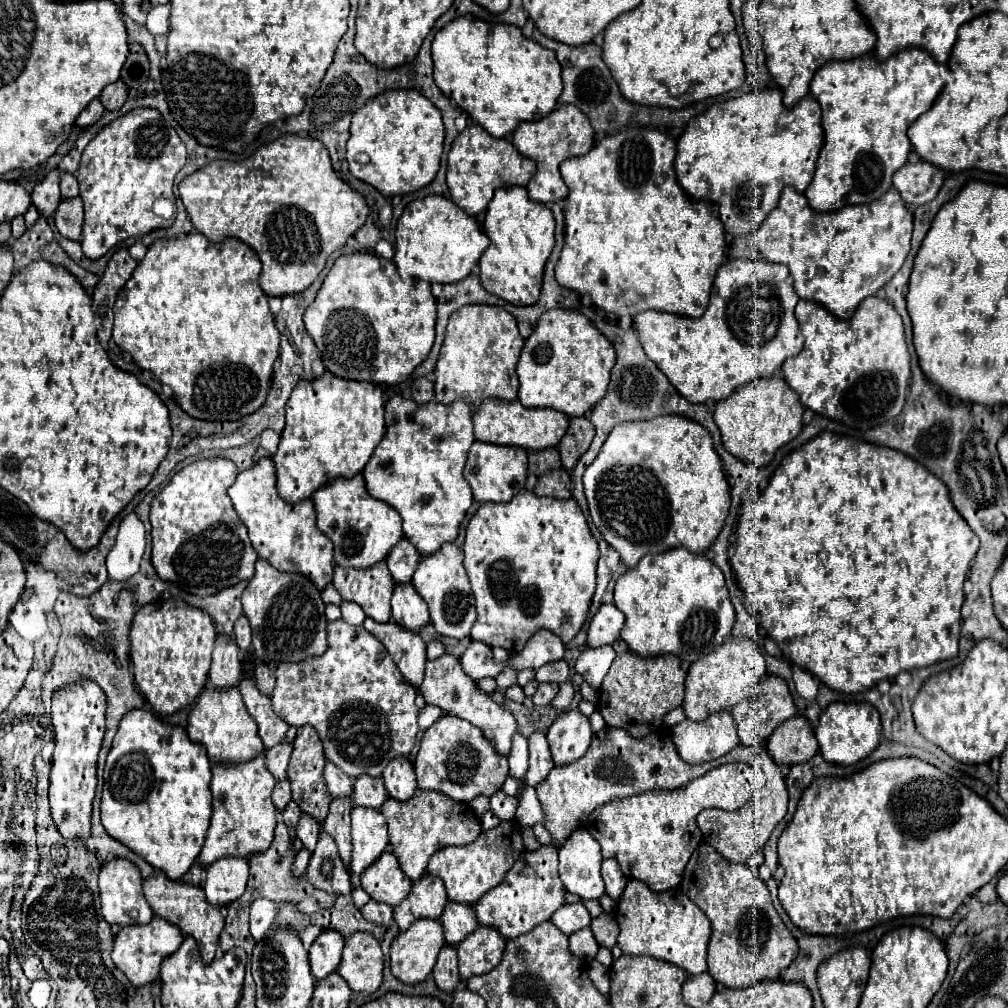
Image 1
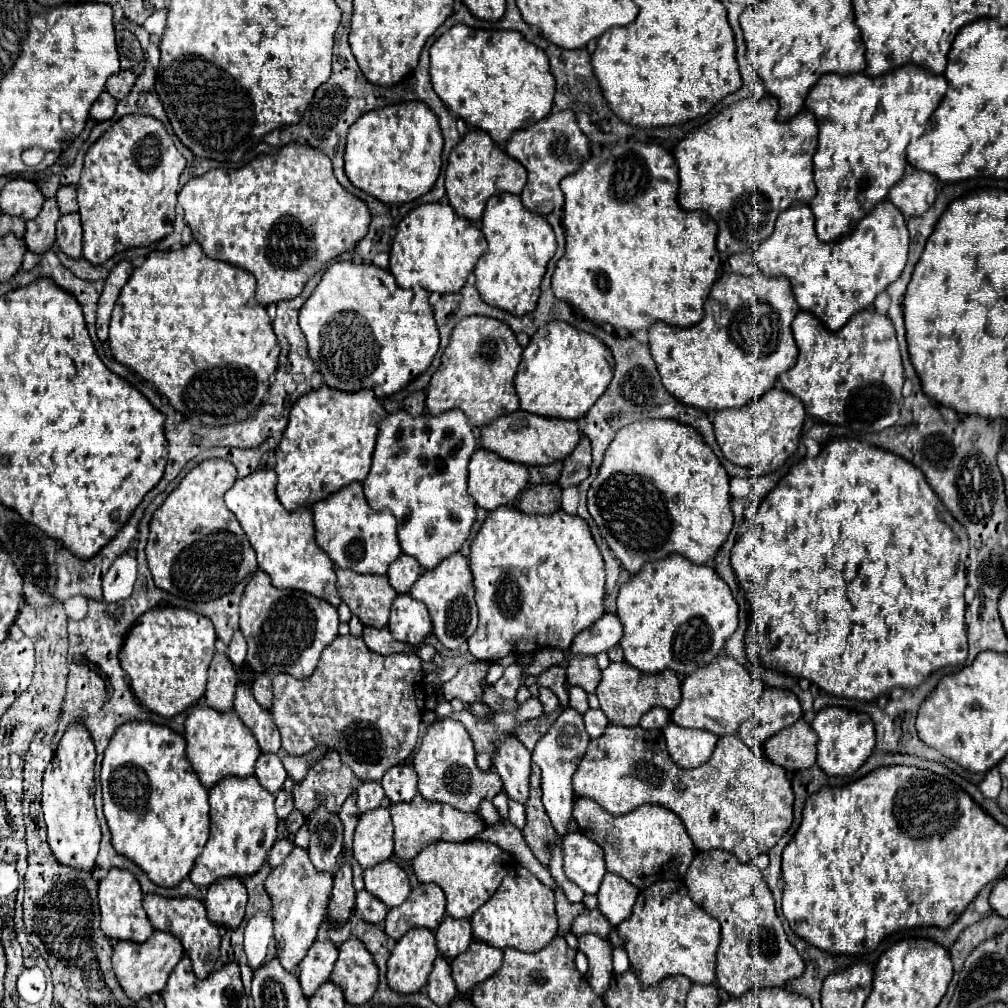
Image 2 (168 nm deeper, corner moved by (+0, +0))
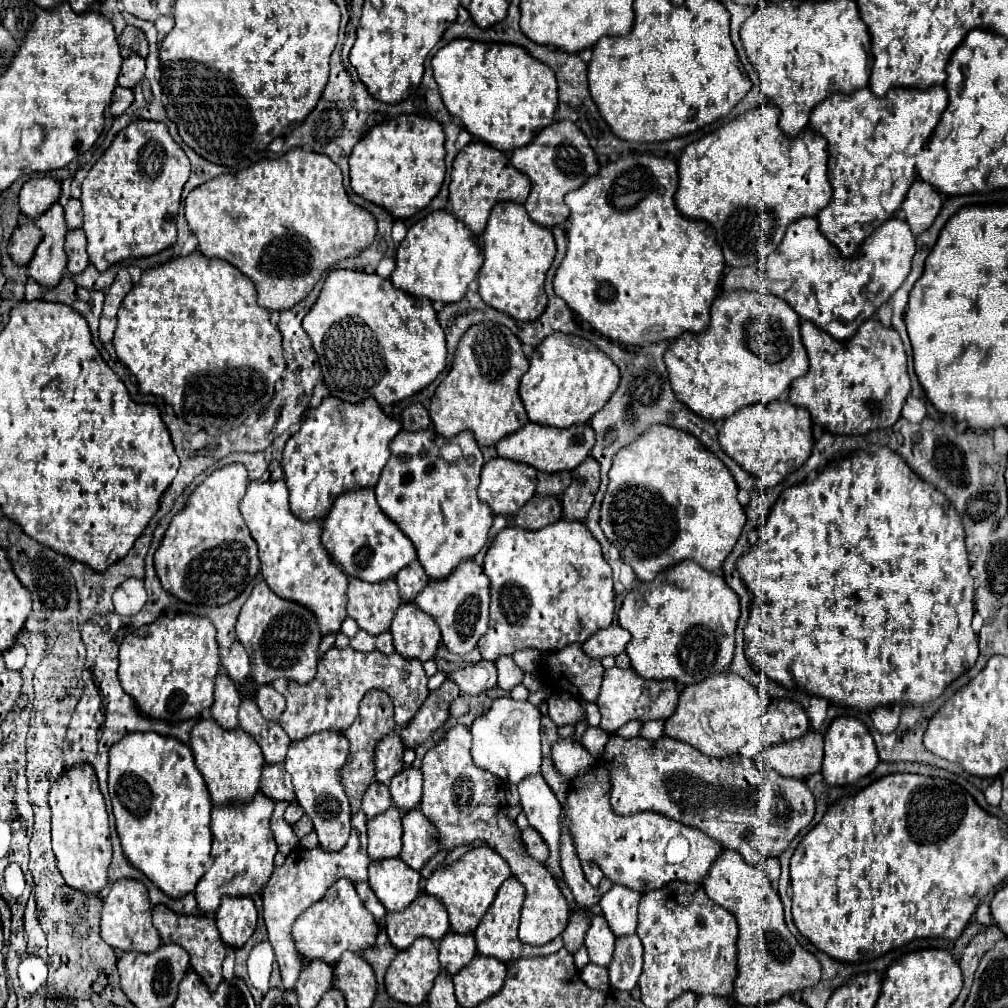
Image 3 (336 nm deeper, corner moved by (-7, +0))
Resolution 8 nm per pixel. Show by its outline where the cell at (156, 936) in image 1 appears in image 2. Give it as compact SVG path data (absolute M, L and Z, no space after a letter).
M156 930L144 944L132 944L128 940L116 942L114 954L112 954L112 970L116 974L118 984L122 986L124 994L130 1000L138 1002L144 996L160 994L164 990L170 972L174 970L174 966L180 962L182 956L184 956L184 950L182 950L180 940L176 940L168 932L158 932Z

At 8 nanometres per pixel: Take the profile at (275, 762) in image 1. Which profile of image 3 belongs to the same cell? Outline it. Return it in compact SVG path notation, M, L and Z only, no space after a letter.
M283 762L279 764L265 764L263 774L261 774L261 792L269 796L271 800L295 800L293 786L291 786L291 776L285 772Z

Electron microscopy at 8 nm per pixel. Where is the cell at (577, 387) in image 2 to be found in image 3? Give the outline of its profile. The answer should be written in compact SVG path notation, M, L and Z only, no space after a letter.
M549 336L529 358L529 370L521 378L519 396L525 404L531 422L569 428L573 424L587 424L599 412L621 380L619 368L595 344L579 336Z

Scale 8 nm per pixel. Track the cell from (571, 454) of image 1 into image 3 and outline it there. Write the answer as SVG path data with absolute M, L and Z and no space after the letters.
M589 456L573 470L573 482L567 488L567 492L563 492L561 496L565 518L583 520L587 516L587 510L595 500L599 482L601 482L599 462L595 462L595 458Z

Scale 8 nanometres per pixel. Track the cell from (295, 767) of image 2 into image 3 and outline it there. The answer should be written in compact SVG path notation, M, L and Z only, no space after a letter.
M317 732L305 740L291 742L285 758L285 770L293 778L297 802L303 806L307 816L311 816L315 832L319 836L319 846L325 852L335 852L335 850L339 852L349 838L351 810L349 810L343 784L339 780L339 770L343 768L347 754L349 754L349 742L343 734Z

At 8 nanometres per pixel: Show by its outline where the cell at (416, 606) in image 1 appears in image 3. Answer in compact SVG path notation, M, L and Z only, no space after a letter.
M413 602L401 604L391 622L393 646L405 658L419 658L421 662L435 656L437 644L441 640L439 626L435 618L419 610Z

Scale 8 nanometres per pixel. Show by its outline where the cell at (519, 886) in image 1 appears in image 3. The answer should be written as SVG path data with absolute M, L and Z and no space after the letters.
M509 878L507 884L503 884L493 900L493 904L489 906L489 910L485 912L485 916L481 918L479 926L475 928L473 936L477 940L477 952L483 956L493 956L501 962L513 962L517 958L535 958L535 956L549 956L555 954L559 948L563 948L563 940L561 936L557 936L555 940L543 944L543 946L529 946L523 944L517 936L519 930L519 916L521 916L521 906L523 906L523 896L525 896L525 888L523 884L519 884L519 880Z

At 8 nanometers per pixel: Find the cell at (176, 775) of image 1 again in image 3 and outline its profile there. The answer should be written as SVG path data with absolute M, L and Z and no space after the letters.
M131 732L131 734L123 736L123 740L119 740L119 744L115 744L115 748L111 748L111 752L109 752L109 794L111 794L113 814L115 814L115 822L117 822L117 834L121 838L121 848L123 848L123 854L127 856L127 860L131 860L131 864L135 868L139 868L167 896L181 898L181 896L193 892L195 884L199 882L199 878L205 874L205 870L213 862L211 856L209 856L211 840L213 840L213 834L211 834L211 808L213 808L213 804L211 804L211 798L209 798L209 790L205 786L205 780L195 766L191 748L187 744L183 744L181 740L173 738L173 736L163 736L163 734L157 734L157 732Z

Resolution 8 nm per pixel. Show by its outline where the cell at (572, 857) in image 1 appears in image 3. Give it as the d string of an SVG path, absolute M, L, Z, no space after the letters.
M583 862L583 872L585 872L585 878L591 886L599 886L599 882L603 880L603 872L601 868L595 864L595 862Z

